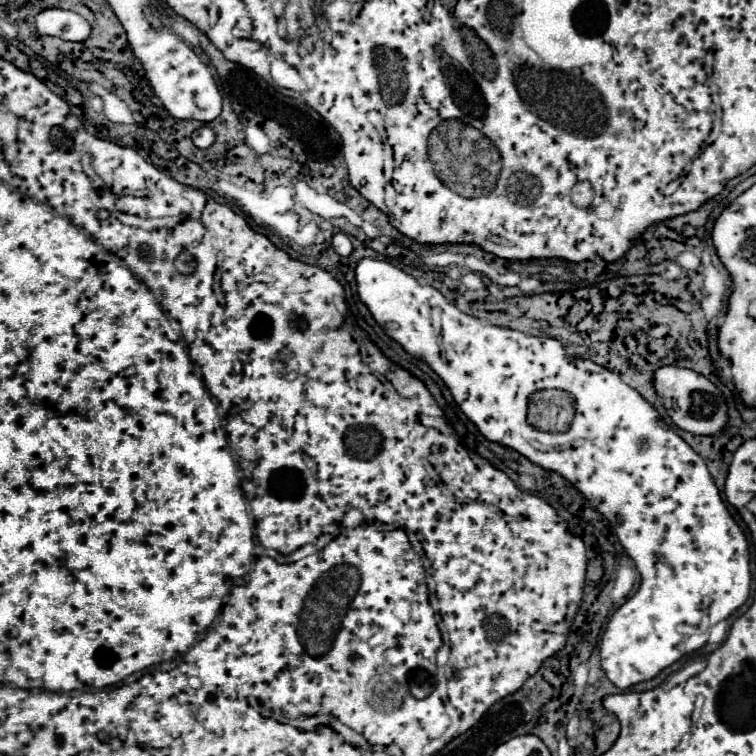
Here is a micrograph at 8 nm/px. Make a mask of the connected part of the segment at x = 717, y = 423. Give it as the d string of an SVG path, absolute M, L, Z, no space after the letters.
M664 365L654 371L654 389L664 399L666 413L684 431L696 435L714 435L726 425L726 403L720 389L696 371Z

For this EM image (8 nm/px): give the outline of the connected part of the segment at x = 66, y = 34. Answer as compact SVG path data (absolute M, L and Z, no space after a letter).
M50 7L36 15L36 29L40 35L52 35L66 41L84 41L90 35L90 25L78 13Z

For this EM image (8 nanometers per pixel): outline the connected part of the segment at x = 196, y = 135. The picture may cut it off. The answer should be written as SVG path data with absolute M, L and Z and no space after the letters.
M200 127L200 129L196 129L194 133L192 133L192 141L194 141L194 145L196 147L200 147L200 149L206 149L206 147L210 147L212 143L214 143L214 131L210 129L210 127Z

